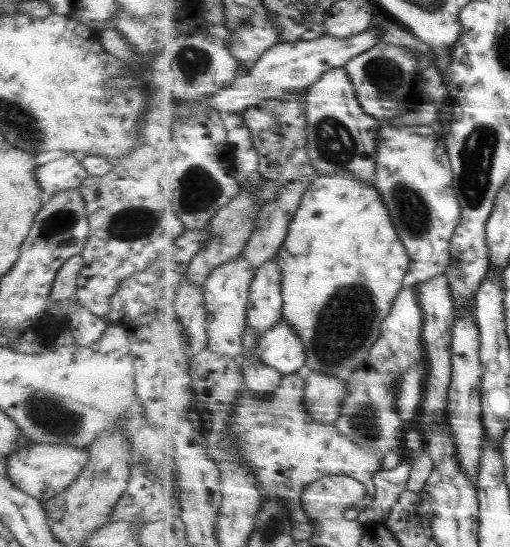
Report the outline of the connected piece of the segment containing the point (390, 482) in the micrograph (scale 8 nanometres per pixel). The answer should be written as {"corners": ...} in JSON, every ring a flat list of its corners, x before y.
{"corners":[[405,458,392,470,382,470,375,475,377,485,376,500,368,507,359,520,365,524,387,523,391,518,393,509,400,502,411,479,414,459]]}

